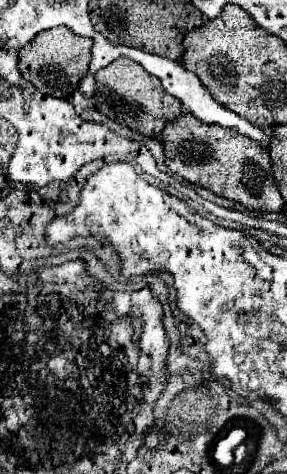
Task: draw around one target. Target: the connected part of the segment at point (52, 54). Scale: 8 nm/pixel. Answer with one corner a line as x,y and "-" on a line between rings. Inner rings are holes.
51,28
37,34
33,42
19,50
19,70
39,92
55,98
69,98
77,90
81,78
89,72
91,44
91,38
77,36
69,28

